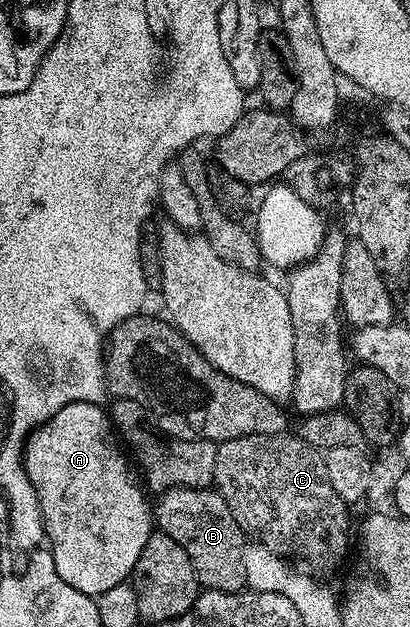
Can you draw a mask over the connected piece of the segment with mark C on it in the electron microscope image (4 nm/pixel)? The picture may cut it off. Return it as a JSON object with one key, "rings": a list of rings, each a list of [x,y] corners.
{"rings":[[[256,434],[254,436],[238,436],[232,440],[224,440],[217,447],[217,466],[215,467],[214,487],[225,498],[225,502],[229,506],[232,514],[238,518],[242,524],[244,533],[248,537],[256,536],[260,540],[258,542],[264,549],[274,552],[276,555],[284,558],[294,558],[304,560],[307,564],[312,564],[319,572],[331,572],[343,559],[347,556],[347,543],[353,540],[353,524],[351,528],[351,516],[347,513],[349,508],[348,501],[343,500],[337,494],[337,490],[333,490],[333,486],[329,486],[329,470],[325,470],[325,462],[323,461],[324,453],[320,449],[315,448],[312,444],[308,444],[306,440],[298,435],[292,434],[276,434],[274,436],[264,436]]]}

